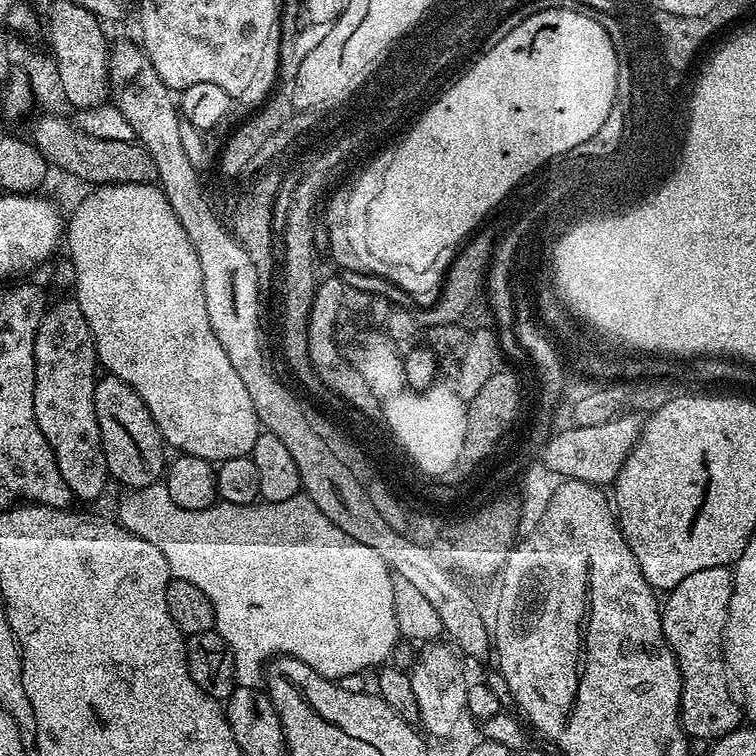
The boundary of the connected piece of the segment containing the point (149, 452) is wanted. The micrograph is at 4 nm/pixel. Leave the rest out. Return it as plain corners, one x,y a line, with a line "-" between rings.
111,374
97,379
93,400
109,477
125,484
123,487
128,490
157,483
166,472
166,441
160,435
146,402
142,402
140,395
129,384

